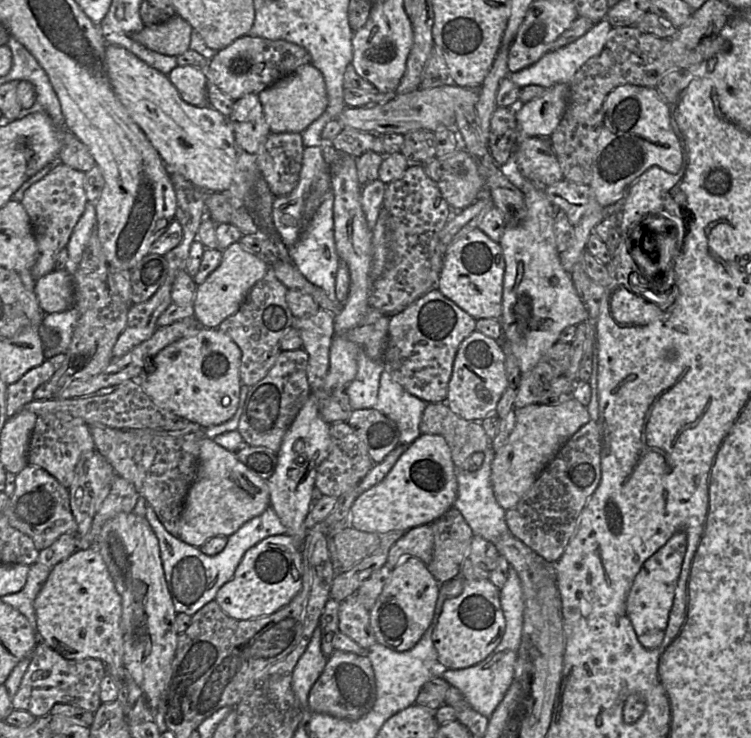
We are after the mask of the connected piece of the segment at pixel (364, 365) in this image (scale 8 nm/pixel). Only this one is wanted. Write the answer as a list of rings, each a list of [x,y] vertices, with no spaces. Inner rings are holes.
[[[361,347],[357,356],[356,376],[346,388],[353,410],[375,407],[383,371],[383,361],[372,360]]]

